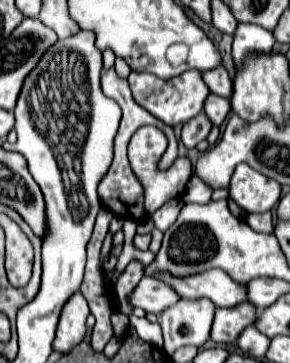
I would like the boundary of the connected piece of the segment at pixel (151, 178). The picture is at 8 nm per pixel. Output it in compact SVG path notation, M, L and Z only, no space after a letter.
M143 126L131 139L129 143L129 163L131 163L131 169L133 173L137 175L137 179L141 181L143 185L143 191L145 191L145 209L147 213L151 215L153 211L157 211L163 203L167 203L169 199L177 199L183 195L183 189L187 185L187 181L191 179L193 175L193 169L191 169L191 161L189 159L177 159L173 163L173 167L161 171L157 169L159 160L166 150L168 141L164 133L153 126Z

